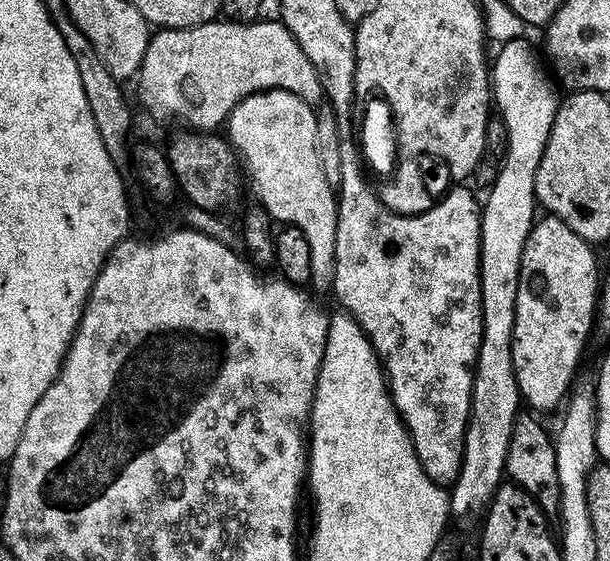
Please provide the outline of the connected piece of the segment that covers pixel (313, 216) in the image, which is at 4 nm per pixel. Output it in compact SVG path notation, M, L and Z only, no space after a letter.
M271 88L268 92L255 92L233 107L233 111L227 117L227 140L239 153L244 175L245 172L249 175L249 180L253 183L253 192L258 196L256 199L261 207L274 221L282 225L294 224L299 230L303 230L307 246L311 246L312 287L328 289L332 285L335 270L337 197L334 187L323 178L323 169L319 167L319 158L315 154L316 121L317 112L310 105L304 104L302 100L295 98L295 94L285 92L282 88Z

